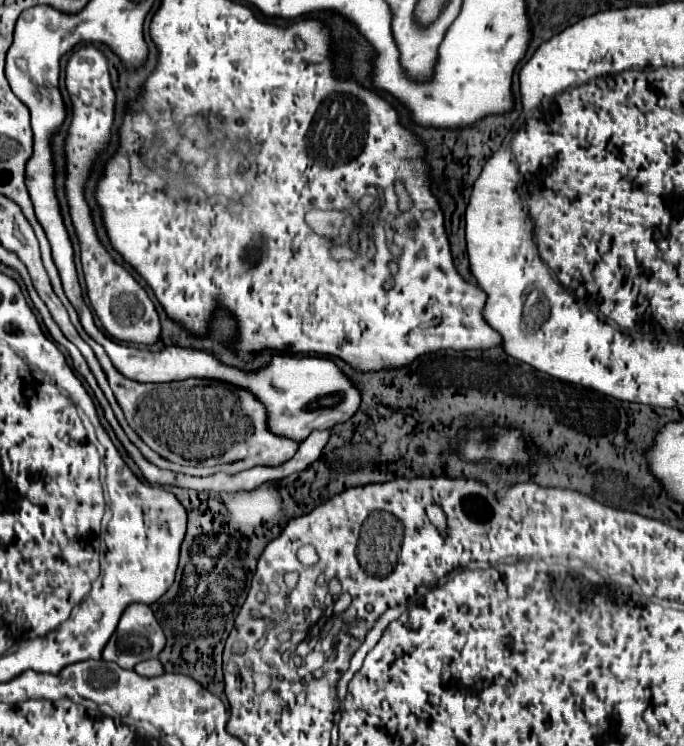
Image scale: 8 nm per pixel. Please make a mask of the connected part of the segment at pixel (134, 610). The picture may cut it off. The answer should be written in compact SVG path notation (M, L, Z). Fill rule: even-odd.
M130 604L126 608L126 612L122 614L116 632L112 634L110 642L106 644L102 658L116 662L122 668L132 668L142 660L156 658L164 650L164 646L166 646L166 636L162 634L162 628L160 628L158 620L154 618L152 608L148 604Z

